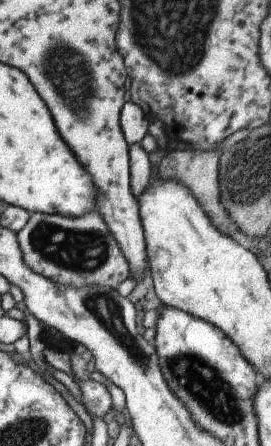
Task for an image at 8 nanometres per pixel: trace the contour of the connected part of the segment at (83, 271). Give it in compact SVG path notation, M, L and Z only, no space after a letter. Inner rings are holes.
M97 211L75 218L31 213L29 223L17 237L25 263L34 272L66 287L89 284L118 289L129 278L128 262Z

